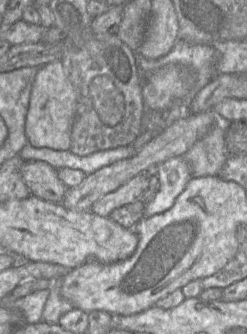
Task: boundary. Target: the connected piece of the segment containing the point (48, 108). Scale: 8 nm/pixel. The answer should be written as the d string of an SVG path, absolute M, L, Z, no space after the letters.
M61 60L39 68L30 94L29 107L25 120L25 133L28 142L37 148L68 150L71 145L71 129L77 110L77 94Z

